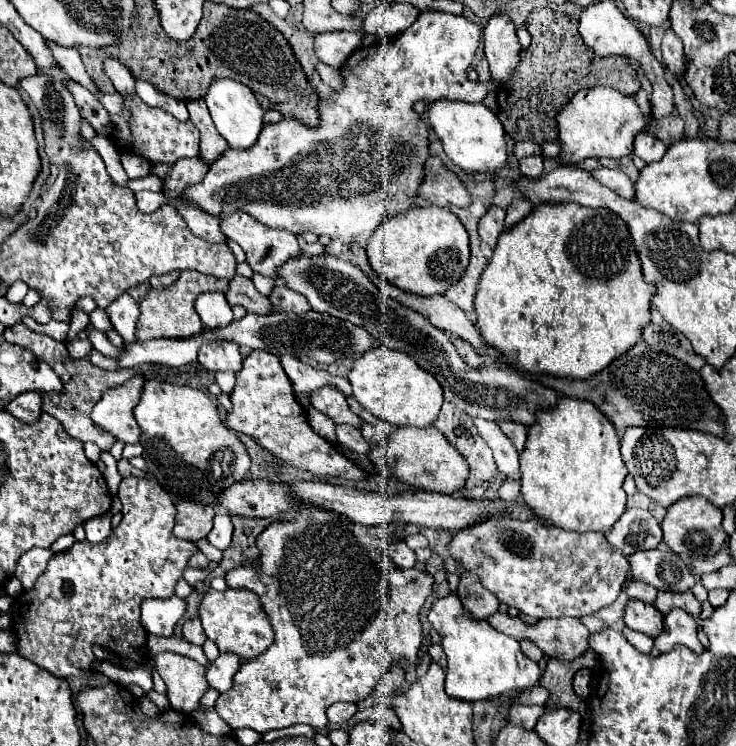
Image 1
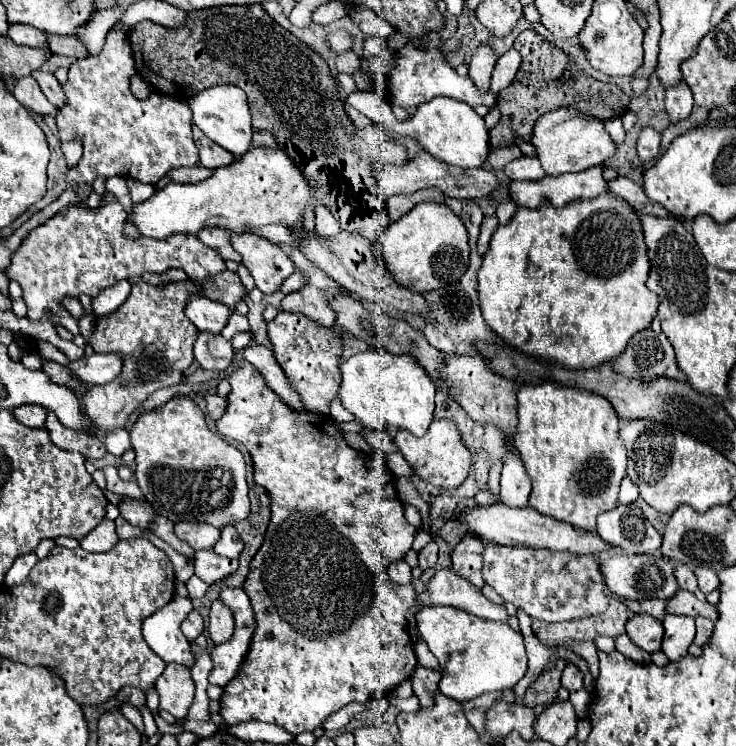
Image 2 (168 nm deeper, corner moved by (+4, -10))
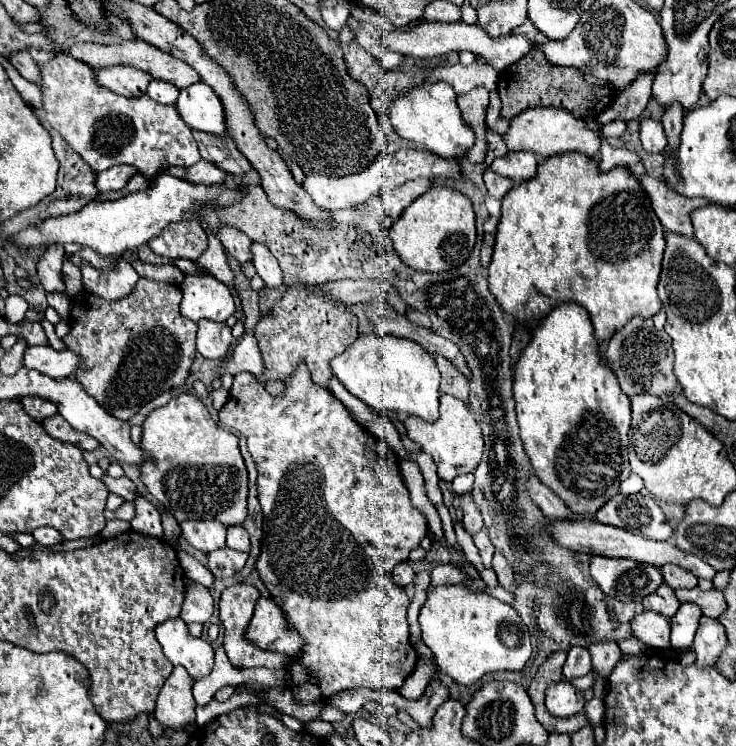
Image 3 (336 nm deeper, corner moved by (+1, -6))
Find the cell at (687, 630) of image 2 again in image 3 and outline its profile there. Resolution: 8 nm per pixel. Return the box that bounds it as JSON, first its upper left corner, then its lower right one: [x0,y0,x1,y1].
[671,602,701,648]

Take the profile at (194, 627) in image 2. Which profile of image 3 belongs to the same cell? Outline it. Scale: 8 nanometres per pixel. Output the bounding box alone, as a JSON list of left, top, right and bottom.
[181,580,213,624]

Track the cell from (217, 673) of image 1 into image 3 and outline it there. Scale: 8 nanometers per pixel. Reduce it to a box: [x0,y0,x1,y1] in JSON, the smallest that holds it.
[247,598,303,656]

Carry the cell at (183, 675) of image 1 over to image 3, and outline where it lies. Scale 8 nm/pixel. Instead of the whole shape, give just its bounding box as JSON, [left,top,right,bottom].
[155,668,195,730]

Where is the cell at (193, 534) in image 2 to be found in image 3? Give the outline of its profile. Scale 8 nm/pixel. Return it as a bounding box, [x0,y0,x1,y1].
[181,520,225,552]

